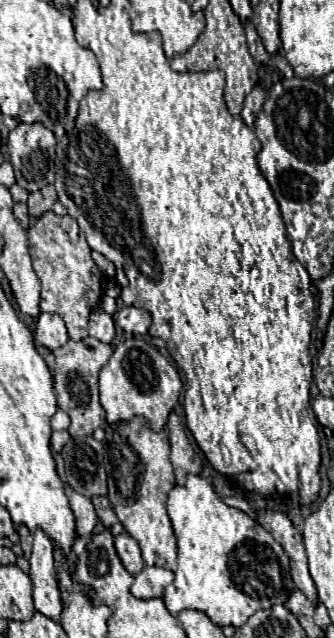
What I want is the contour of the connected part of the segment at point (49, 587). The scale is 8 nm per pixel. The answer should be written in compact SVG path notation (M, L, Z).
M38 528L34 532L34 546L30 556L30 578L34 584L34 606L40 614L60 622L62 598L56 582L54 566L54 542L52 538Z

